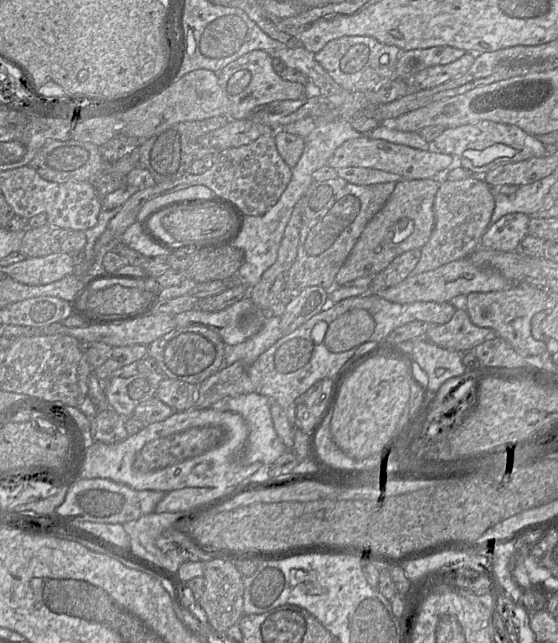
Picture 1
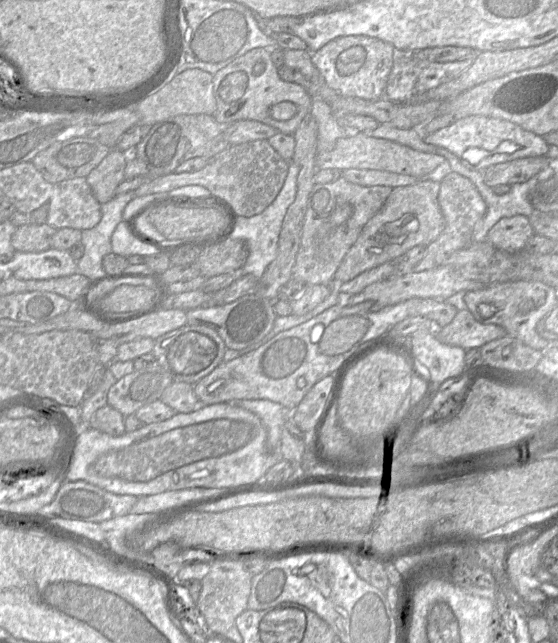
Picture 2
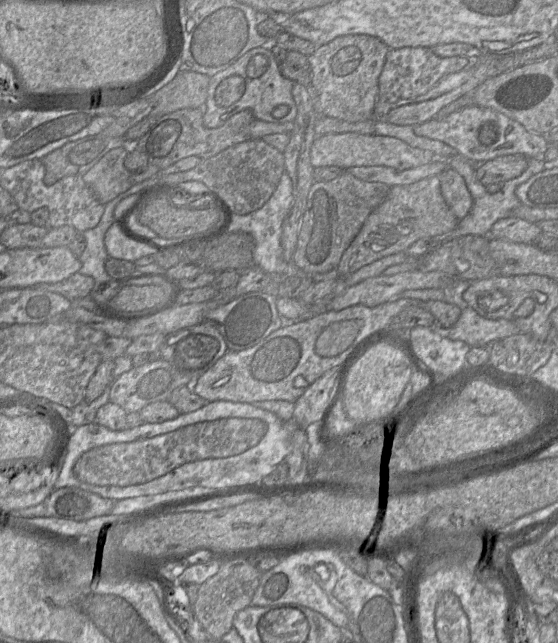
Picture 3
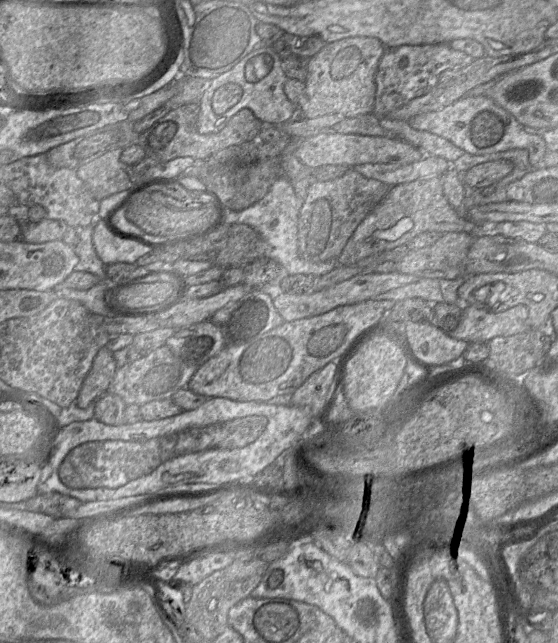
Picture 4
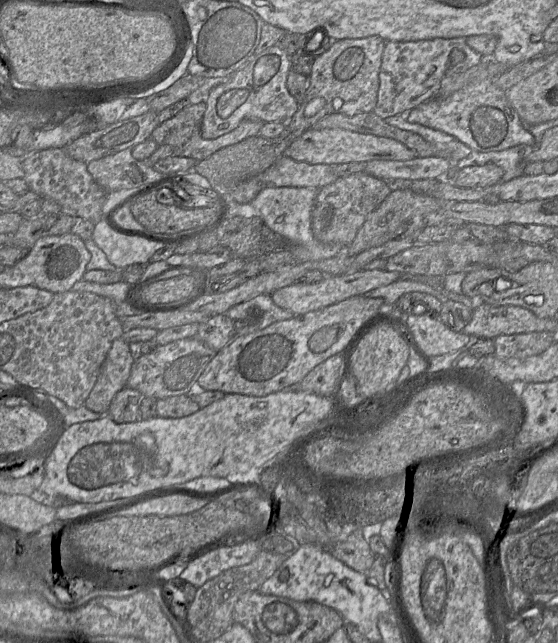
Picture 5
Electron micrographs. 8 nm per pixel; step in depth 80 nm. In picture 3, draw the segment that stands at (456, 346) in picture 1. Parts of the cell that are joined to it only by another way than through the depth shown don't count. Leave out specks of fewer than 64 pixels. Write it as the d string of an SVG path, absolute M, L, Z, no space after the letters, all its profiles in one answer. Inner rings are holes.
M469 305L462 309L459 319L451 328L442 331L450 339L464 341L470 347L485 347L494 340L520 333L513 321L488 319Z

